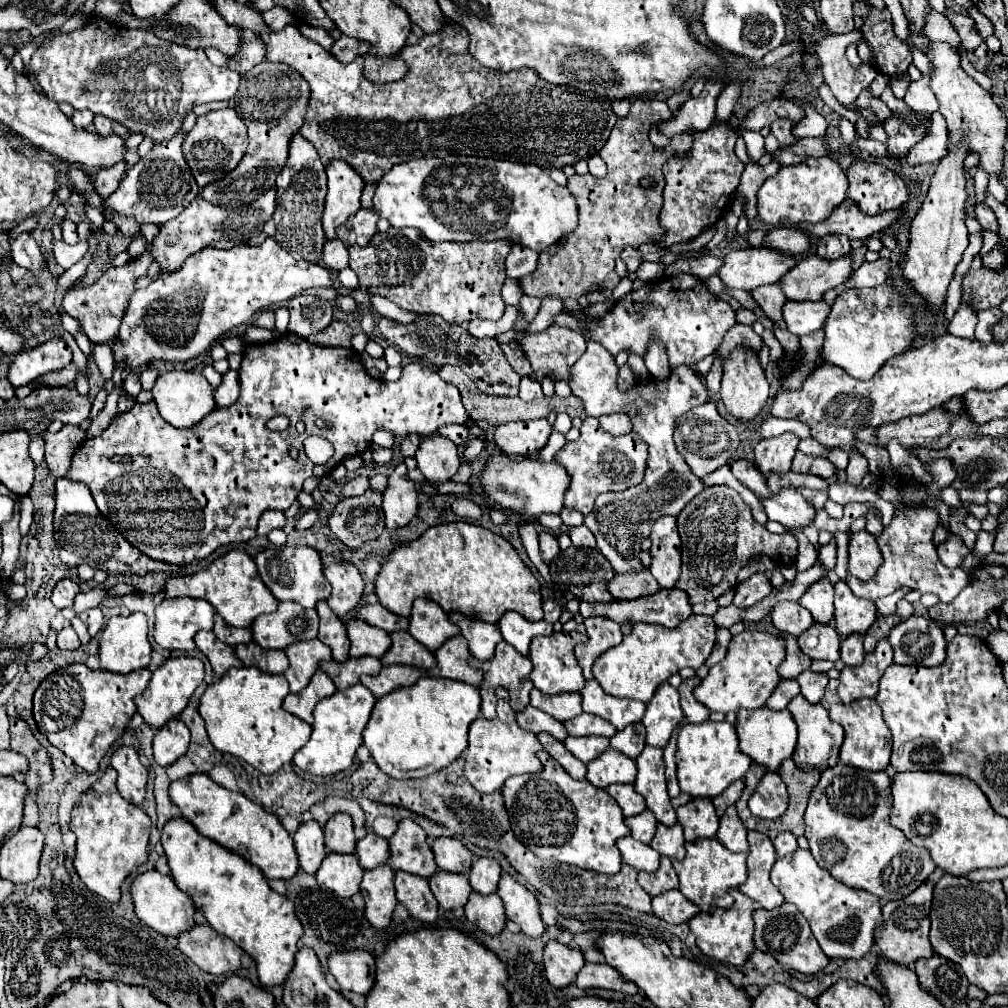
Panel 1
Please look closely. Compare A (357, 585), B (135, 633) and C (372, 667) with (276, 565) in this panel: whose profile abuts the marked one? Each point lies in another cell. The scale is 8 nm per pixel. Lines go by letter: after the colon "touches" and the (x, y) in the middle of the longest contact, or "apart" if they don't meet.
A: touches (328, 582)
B: apart
C: apart

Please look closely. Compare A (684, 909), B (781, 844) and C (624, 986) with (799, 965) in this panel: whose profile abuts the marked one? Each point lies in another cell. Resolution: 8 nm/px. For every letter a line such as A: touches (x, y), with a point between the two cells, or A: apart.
A: apart
B: apart
C: apart

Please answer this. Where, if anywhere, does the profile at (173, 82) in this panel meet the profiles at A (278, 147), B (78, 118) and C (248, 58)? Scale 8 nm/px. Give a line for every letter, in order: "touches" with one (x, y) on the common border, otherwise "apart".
A: touches (238, 86)
B: touches (87, 109)
C: touches (234, 70)

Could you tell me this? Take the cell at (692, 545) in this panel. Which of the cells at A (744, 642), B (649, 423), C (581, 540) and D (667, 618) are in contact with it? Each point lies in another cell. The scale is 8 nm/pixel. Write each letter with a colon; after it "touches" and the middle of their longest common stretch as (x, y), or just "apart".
A: apart
B: touches (691, 500)
C: apart
D: touches (686, 594)

